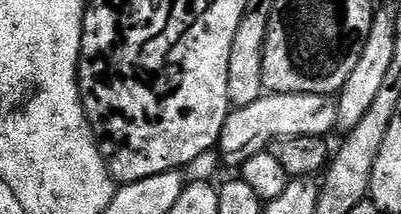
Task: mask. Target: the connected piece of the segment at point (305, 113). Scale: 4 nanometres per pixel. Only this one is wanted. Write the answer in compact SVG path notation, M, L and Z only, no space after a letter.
M313 92L267 93L258 101L229 113L220 132L218 150L228 165L238 168L256 153L265 151L278 138L300 135L323 137L336 128L336 101L335 97Z

